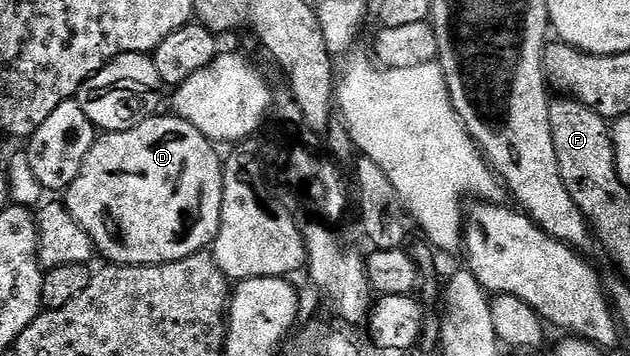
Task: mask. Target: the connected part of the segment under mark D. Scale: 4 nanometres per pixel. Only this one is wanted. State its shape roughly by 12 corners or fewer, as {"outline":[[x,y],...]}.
{"outline":[[175,115],[97,136],[66,190],[114,265],[207,250],[217,146]]}

